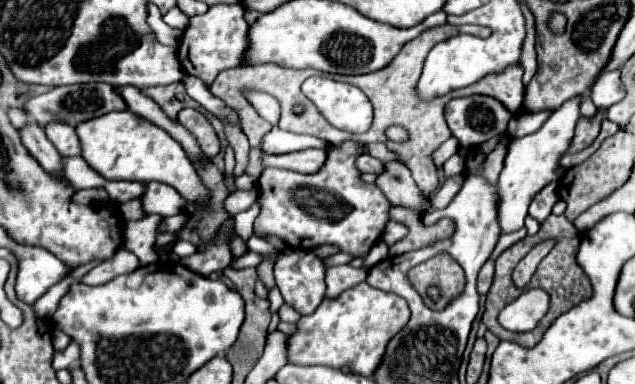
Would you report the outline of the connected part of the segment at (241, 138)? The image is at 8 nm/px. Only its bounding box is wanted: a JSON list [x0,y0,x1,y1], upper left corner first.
[222,120,250,178]

